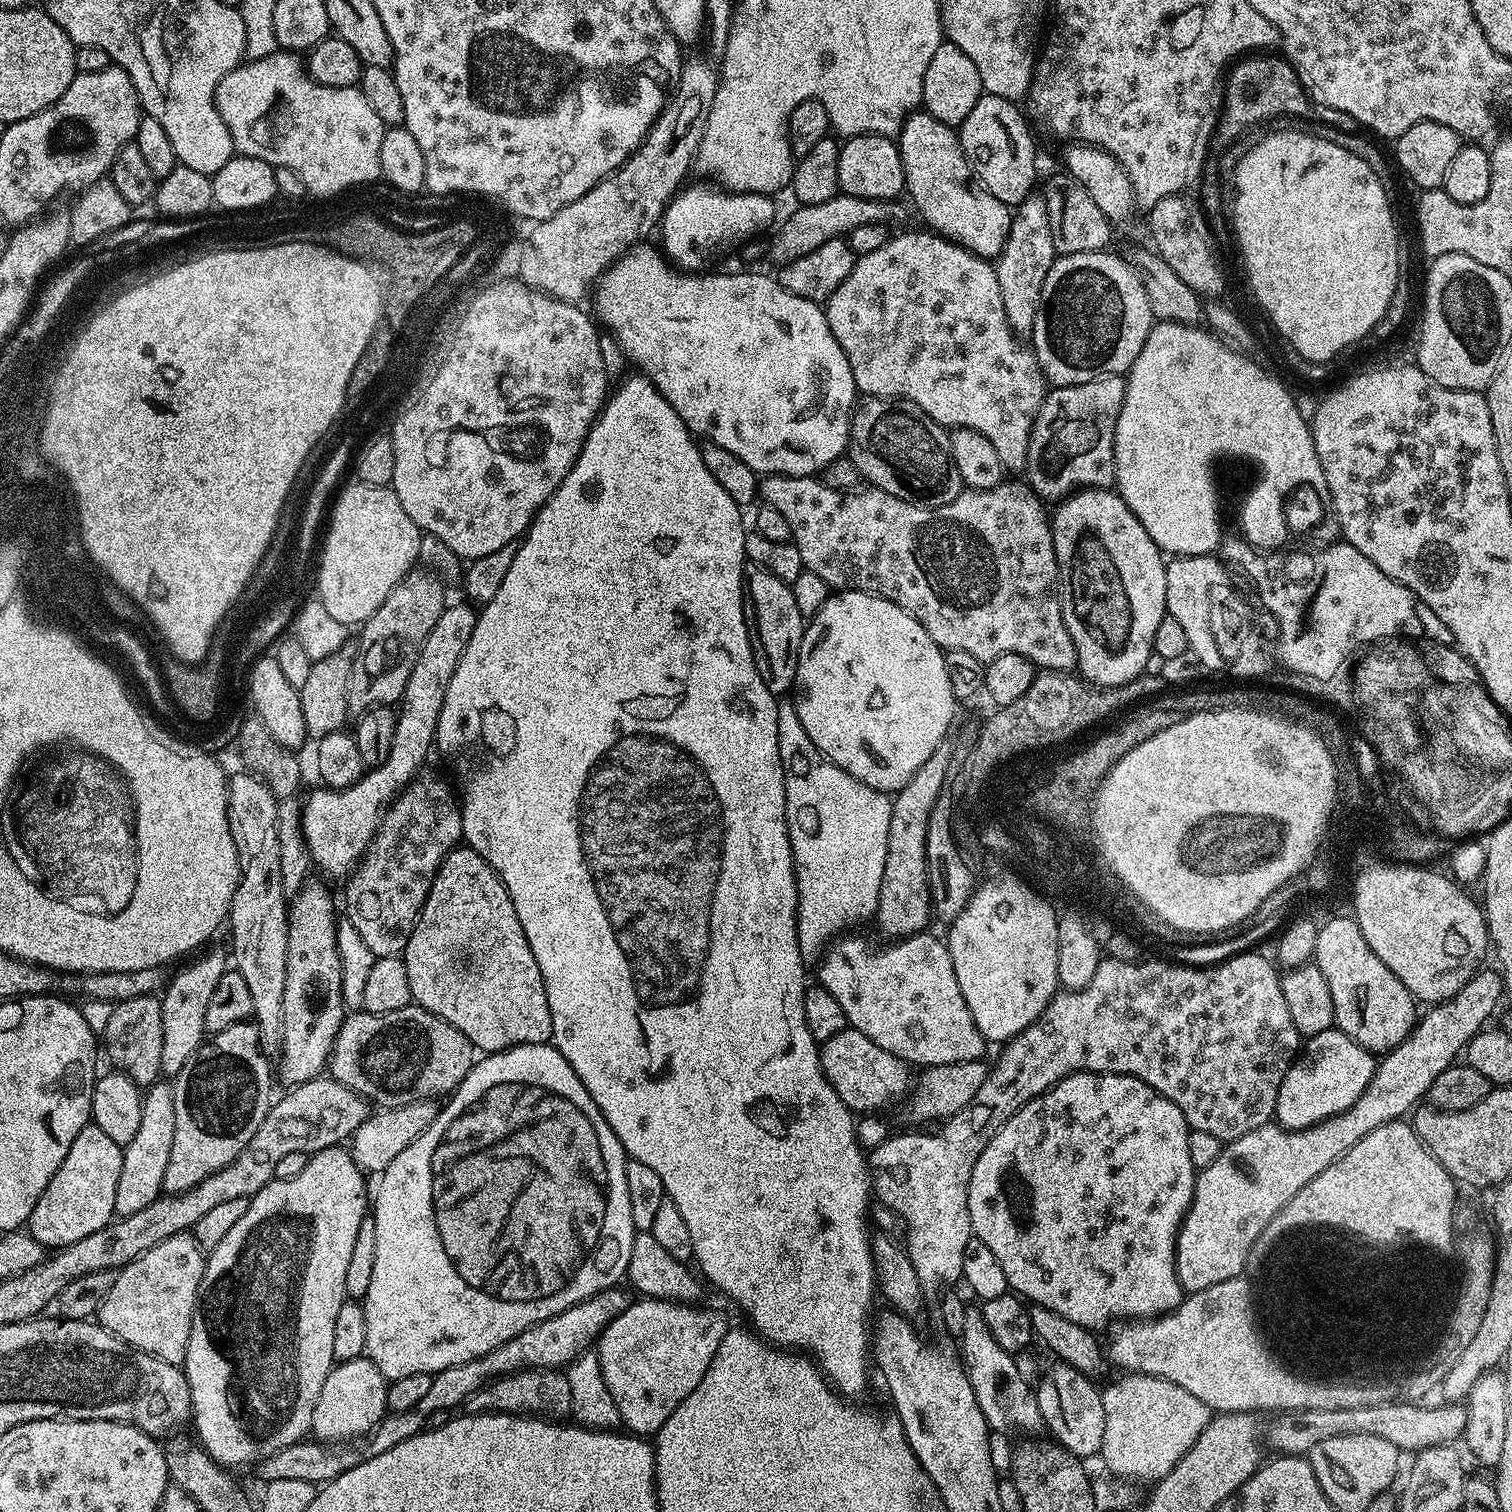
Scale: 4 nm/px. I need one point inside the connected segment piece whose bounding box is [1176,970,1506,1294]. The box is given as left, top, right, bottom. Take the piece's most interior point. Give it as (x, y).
(1252, 1180)

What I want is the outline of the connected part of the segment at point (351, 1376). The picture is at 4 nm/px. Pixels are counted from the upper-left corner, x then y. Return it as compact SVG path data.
M367 1355L333 1363L326 1382L322 1382L322 1394L318 1394L318 1402L314 1402L311 1435L325 1444L339 1445L367 1436L386 1415L389 1383Z

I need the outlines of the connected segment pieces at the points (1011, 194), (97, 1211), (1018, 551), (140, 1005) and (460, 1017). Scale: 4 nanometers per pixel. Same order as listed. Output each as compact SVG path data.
M985 94L958 128L960 145L979 187L1009 206L1033 195L1036 184L1036 144L1025 113L1016 108L1019 107L1013 101Z
M89 1122L70 1142L62 1166L54 1170L50 1186L42 1190L42 1198L30 1214L26 1231L45 1249L59 1250L69 1248L78 1238L102 1230L114 1219L114 1190L118 1190L118 1174L122 1174L124 1150L121 1145L104 1133L97 1124Z
M765 475L758 484L758 496L767 507L778 510L786 522L790 522L792 531L791 543L798 546L798 554L802 554L802 562L807 571L818 574L829 589L841 592L868 592L872 596L881 596L894 602L910 618L914 618L934 638L941 650L966 650L966 654L974 654L974 658L985 662L998 658L998 654L1022 654L1032 661L1040 670L1051 670L1067 673L1076 668L1076 651L1074 642L1064 625L1062 606L1060 605L1060 571L1056 569L1056 555L1052 541L1052 526L1049 513L1044 513L1045 505L1039 496L1028 487L1027 483L1011 484L1005 482L990 490L961 490L954 502L944 504L941 508L929 508L927 504L915 504L913 500L894 498L894 494L886 494L881 488L869 487L865 490L839 492L834 490L823 479L816 476L774 476Z
M139 996L126 998L113 1003L102 1033L102 1044L108 1047L108 1056L112 1059L111 1067L130 1077L137 1088L144 1090L148 1085L157 1083L162 1073L162 1006L161 997Z
M457 846L442 862L442 866L436 871L434 882L428 891L426 902L420 908L420 916L416 919L414 930L406 942L402 953L402 959L406 966L406 978L410 978L410 994L413 1001L430 1014L450 1022L466 1038L470 1038L473 1048L484 1054L504 1052L507 1048L517 1048L519 1044L546 1044L552 1038L552 1015L546 998L546 986L542 978L542 970L538 970L538 962L534 958L534 950L530 950L530 942L522 930L522 922L518 922L518 910L514 910L514 902L506 890L506 886L500 881L500 875L484 861L472 848Z

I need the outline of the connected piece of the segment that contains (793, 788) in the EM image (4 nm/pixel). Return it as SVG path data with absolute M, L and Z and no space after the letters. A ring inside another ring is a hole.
M778 703L778 754L784 762L784 789L786 790L786 818L788 819L788 837L792 847L792 861L796 871L796 893L798 902L796 903L796 933L800 943L800 957L806 962L816 962L825 955L826 949L841 934L847 933L855 924L860 924L863 920L873 919L876 907L878 906L878 894L880 893L880 871L886 866L886 838L888 837L888 814L890 804L887 799L882 798L881 793L873 792L870 786L857 784L853 776L848 776L846 770L835 767L830 760L826 760L821 752L816 751L814 742L802 730L802 722L798 714L794 711L791 703Z

